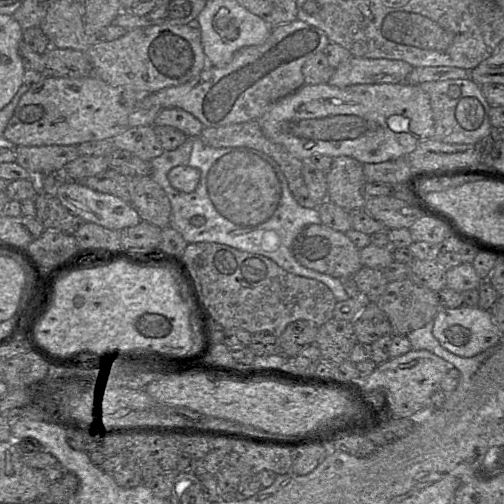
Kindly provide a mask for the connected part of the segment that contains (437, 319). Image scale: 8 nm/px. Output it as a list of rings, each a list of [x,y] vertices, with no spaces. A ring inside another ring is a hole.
[[[467,305],[455,308],[441,307],[433,319],[433,335],[445,349],[461,357],[480,354],[502,338],[490,310]]]

